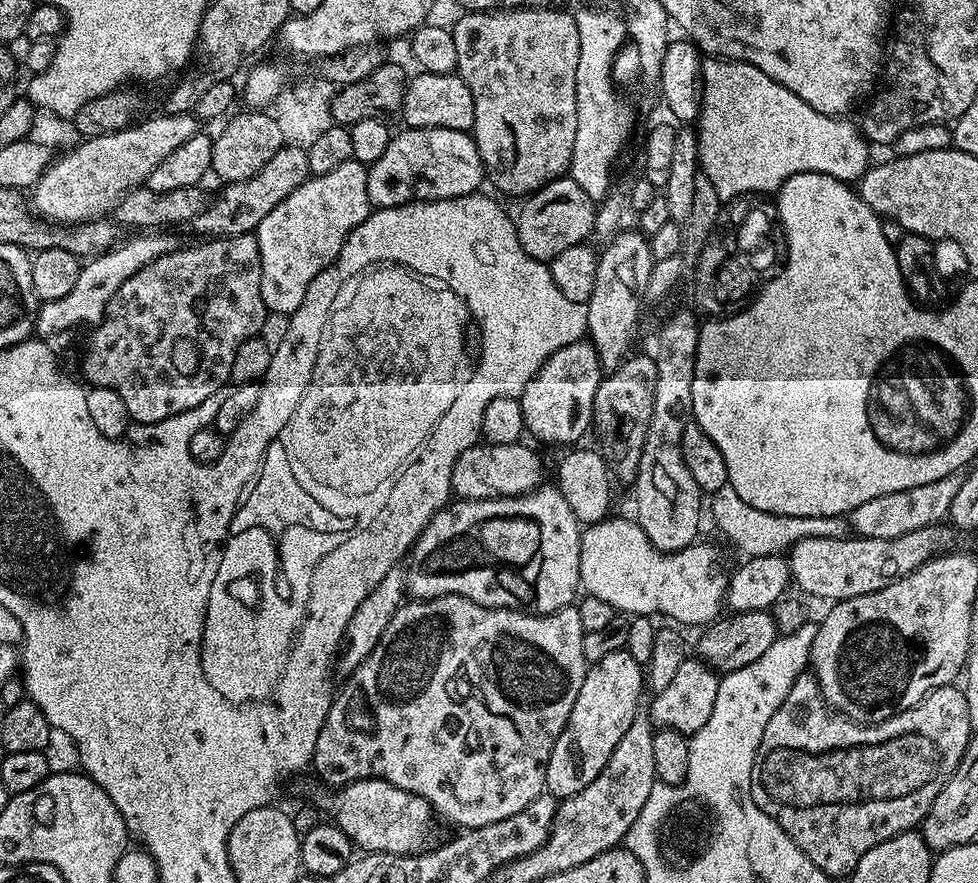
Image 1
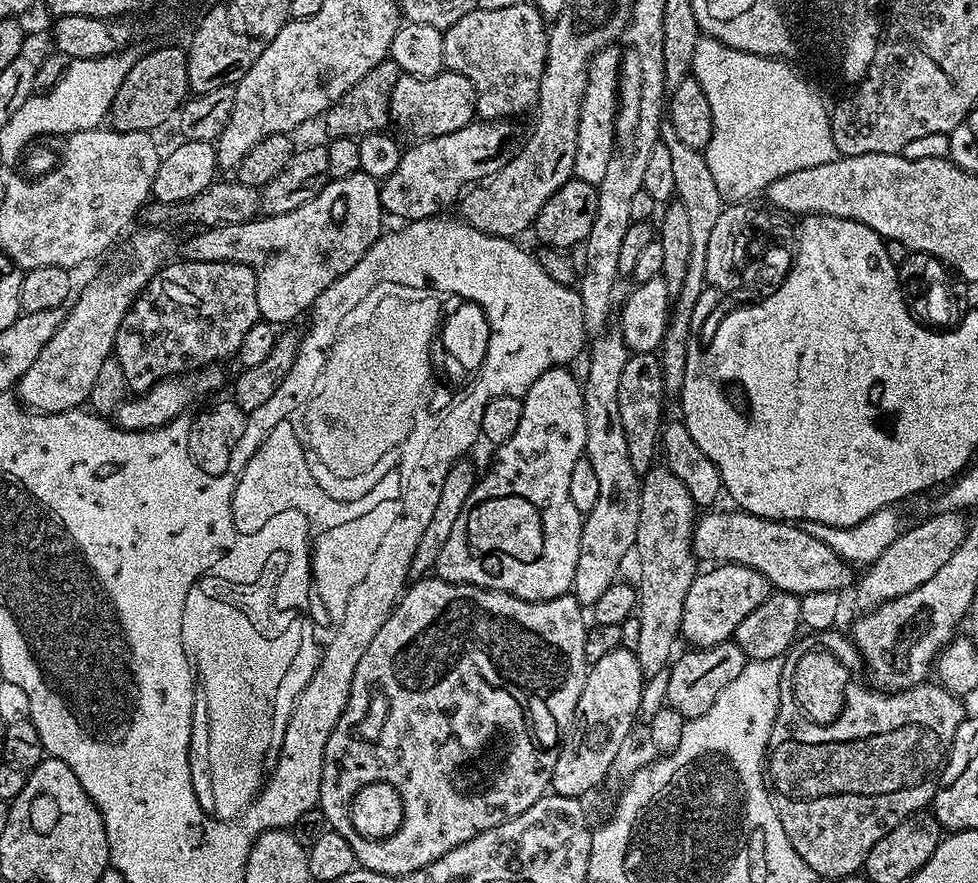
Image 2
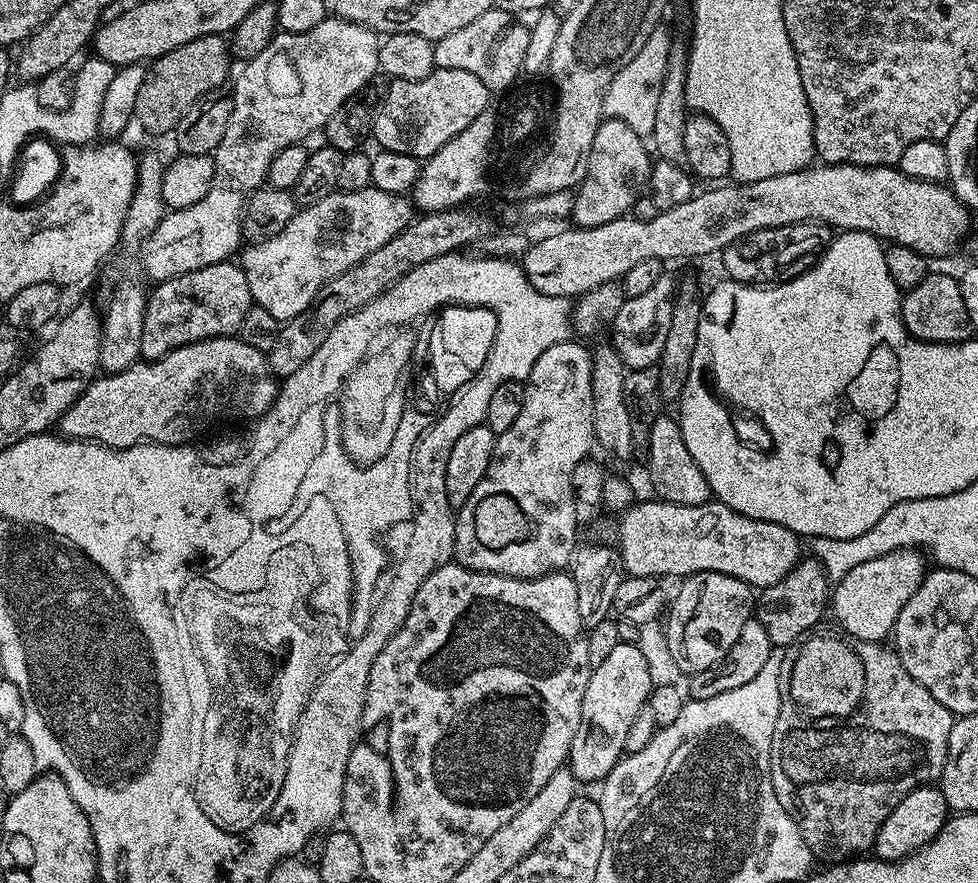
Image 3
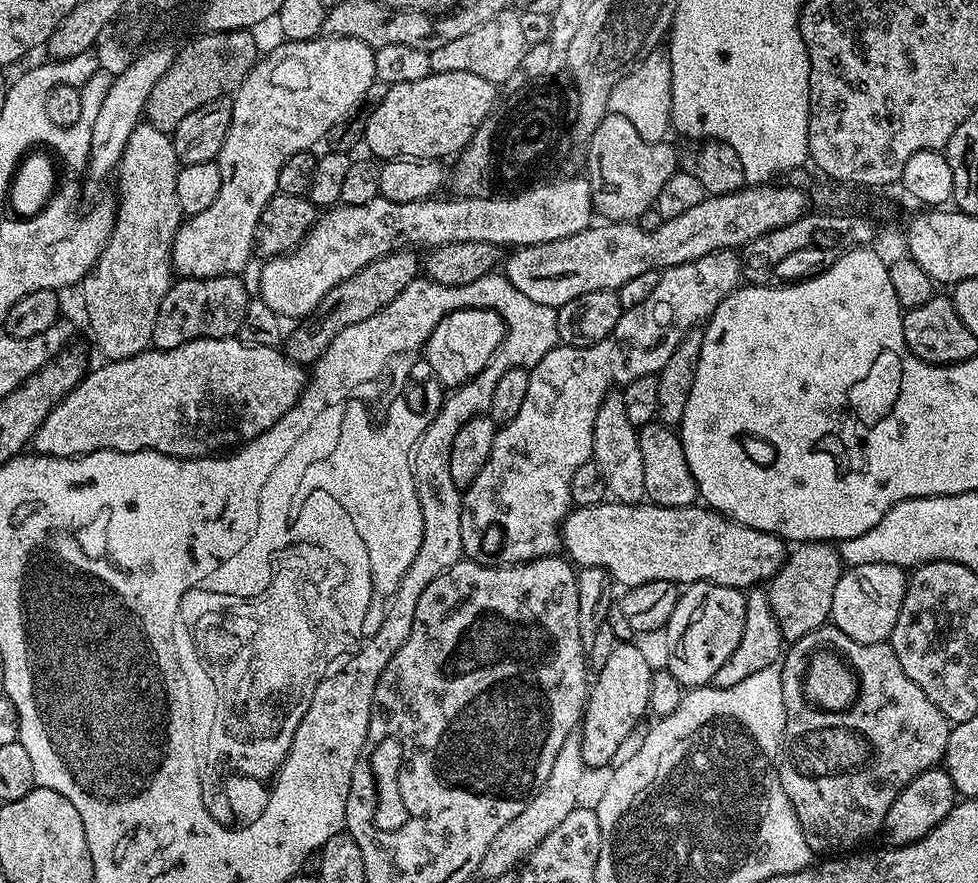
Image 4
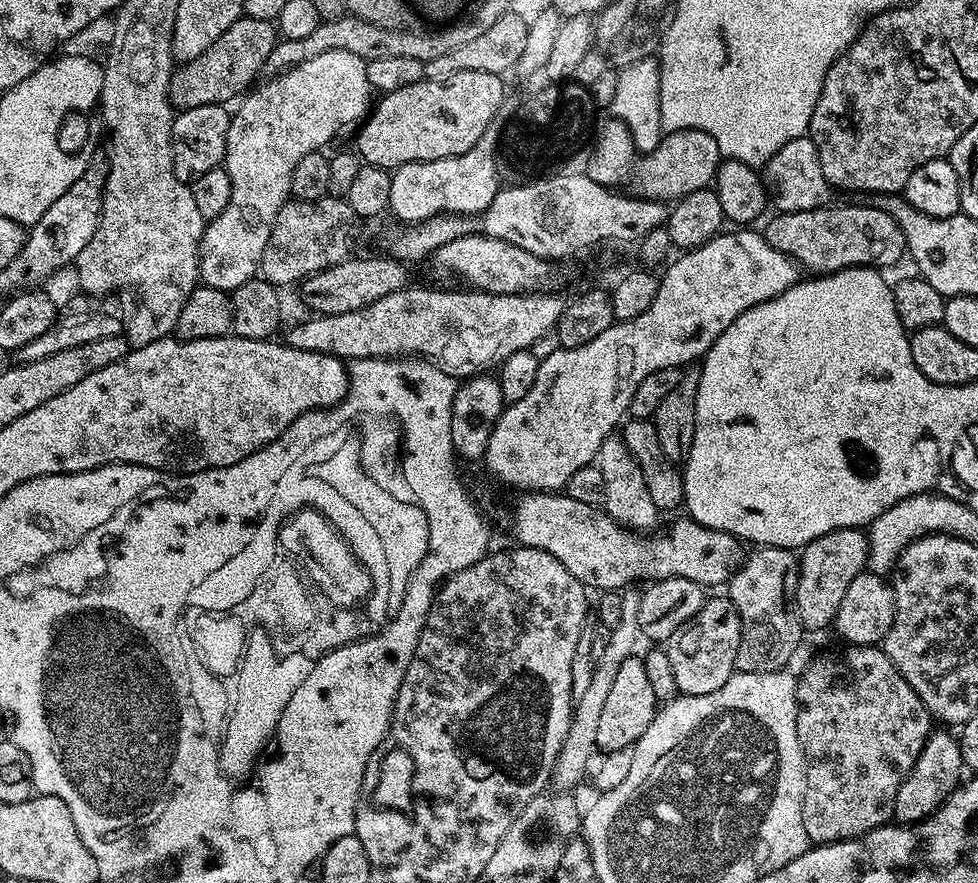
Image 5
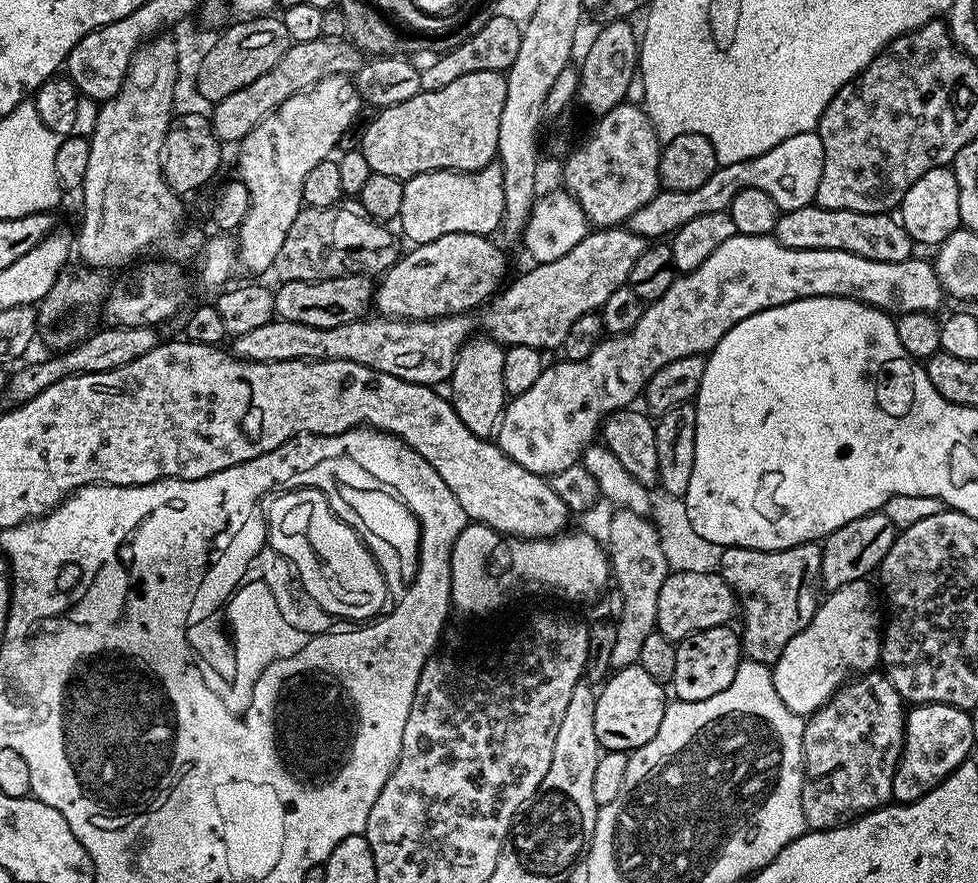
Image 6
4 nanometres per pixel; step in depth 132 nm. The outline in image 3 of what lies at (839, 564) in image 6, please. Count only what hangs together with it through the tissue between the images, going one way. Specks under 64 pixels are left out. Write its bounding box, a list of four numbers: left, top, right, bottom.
[754,558,830,646]

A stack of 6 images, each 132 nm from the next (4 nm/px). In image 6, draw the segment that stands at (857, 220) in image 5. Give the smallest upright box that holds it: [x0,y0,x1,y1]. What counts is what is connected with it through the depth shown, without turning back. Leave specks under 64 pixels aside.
[775,206,914,262]

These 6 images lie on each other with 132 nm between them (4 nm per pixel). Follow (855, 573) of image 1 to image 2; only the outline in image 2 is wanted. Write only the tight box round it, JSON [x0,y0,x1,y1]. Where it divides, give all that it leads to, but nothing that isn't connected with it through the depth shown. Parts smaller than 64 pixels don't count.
[692,510,854,598]

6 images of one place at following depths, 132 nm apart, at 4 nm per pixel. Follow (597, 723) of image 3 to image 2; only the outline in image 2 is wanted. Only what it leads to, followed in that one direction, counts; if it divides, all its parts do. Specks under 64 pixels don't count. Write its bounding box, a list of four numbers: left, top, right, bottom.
[551,648,645,798]

